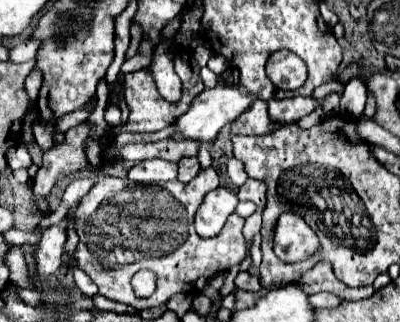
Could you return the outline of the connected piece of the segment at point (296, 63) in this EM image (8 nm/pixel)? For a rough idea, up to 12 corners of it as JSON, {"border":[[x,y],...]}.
{"border":[[282,49],[270,55],[266,75],[292,91],[306,81],[306,63]]}

